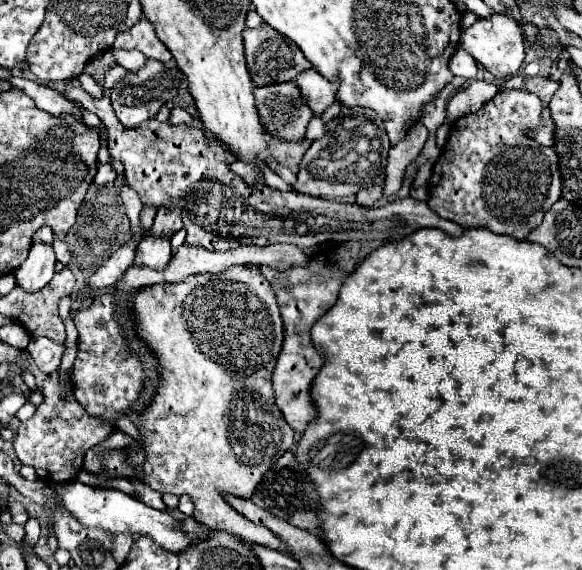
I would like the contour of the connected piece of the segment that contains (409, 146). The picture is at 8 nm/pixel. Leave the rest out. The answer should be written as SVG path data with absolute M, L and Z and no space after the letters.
M418 123L418 125L412 125L404 141L398 141L396 147L390 147L388 165L386 165L384 197L390 197L400 191L406 167L420 155L426 139L428 139L428 129L422 123Z

